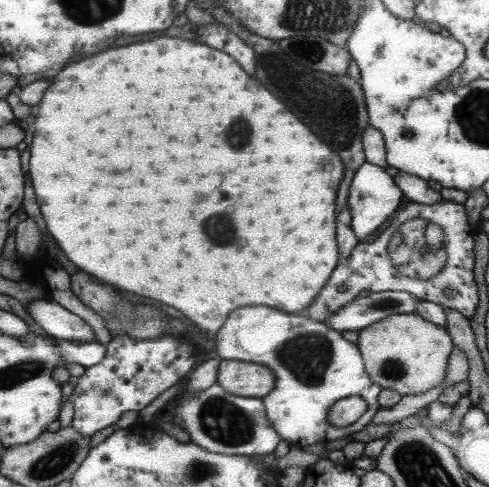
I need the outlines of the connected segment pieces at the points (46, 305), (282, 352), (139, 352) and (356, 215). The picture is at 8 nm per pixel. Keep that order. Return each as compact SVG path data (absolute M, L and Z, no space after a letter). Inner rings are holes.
M33 301L25 306L34 322L50 337L69 342L90 342L94 340L92 328L82 318L62 308L56 302Z
M248 306L236 310L232 318L223 325L224 330L218 334L218 357L224 361L252 362L266 366L276 376L275 390L263 398L267 408L267 416L274 424L275 430L282 440L288 440L292 446L304 447L312 444L325 444L338 439L348 438L363 432L372 417L379 411L379 394L382 387L370 378L363 362L363 354L356 343L344 339L341 334L324 323L312 318L284 314L280 310L272 310L268 306ZM349 396L360 396L368 403L366 412L350 426L336 428L326 421L326 414L336 400Z
M120 336L114 338L106 348L103 362L86 369L69 397L74 405L71 425L85 438L91 438L102 428L114 425L123 412L146 408L164 390L179 383L180 378L186 376L196 364L196 348L182 344L176 338L136 342L132 338Z
M368 161L356 170L351 186L350 198L348 198L348 209L352 213L351 225L359 242L362 243L366 236L370 236L380 224L388 220L388 216L401 205L406 195L400 190L395 178L390 176L383 167Z

